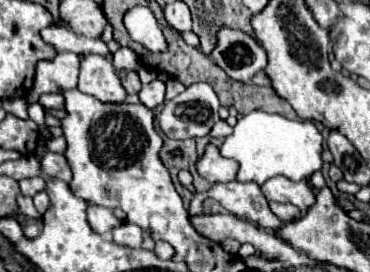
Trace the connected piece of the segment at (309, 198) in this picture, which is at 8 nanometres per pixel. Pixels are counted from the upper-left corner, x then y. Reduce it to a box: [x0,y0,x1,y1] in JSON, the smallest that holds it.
[262,176,316,212]

